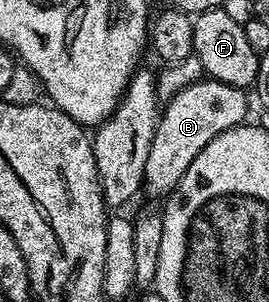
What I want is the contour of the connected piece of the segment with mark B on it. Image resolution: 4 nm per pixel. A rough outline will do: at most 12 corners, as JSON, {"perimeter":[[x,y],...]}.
{"perimeter":[[201,77],[167,100],[143,190],[171,195],[214,137],[245,88]]}

